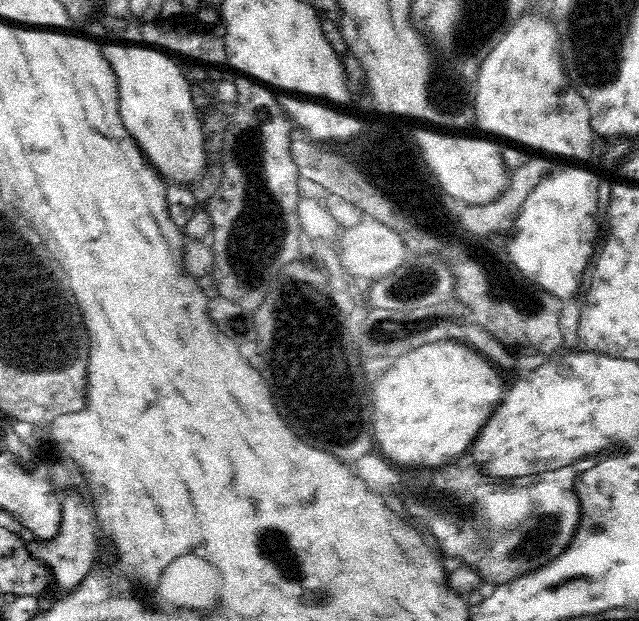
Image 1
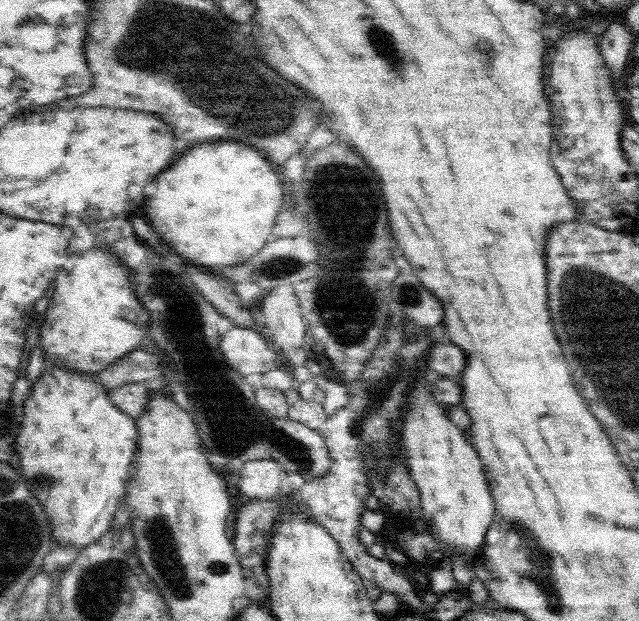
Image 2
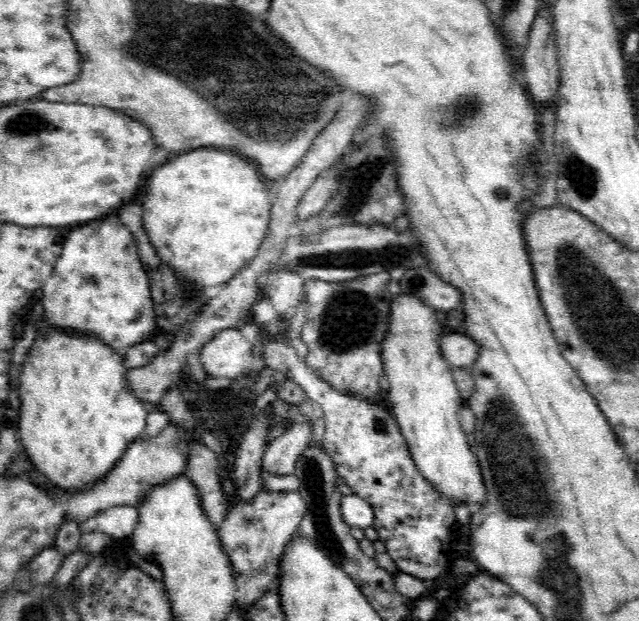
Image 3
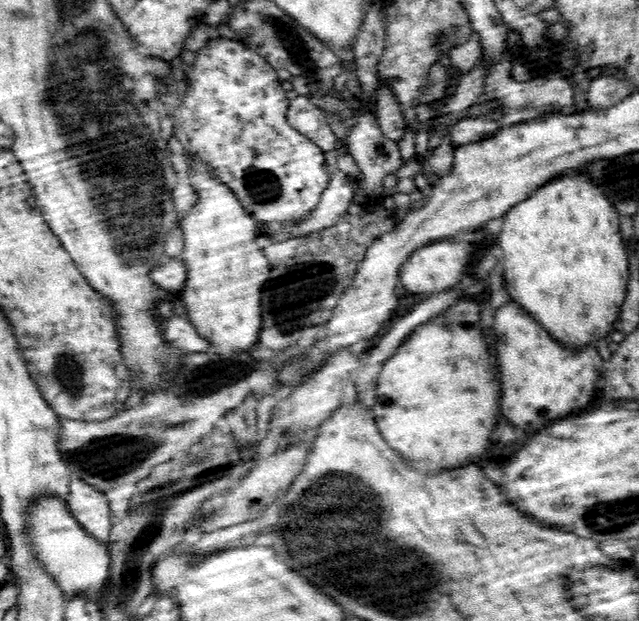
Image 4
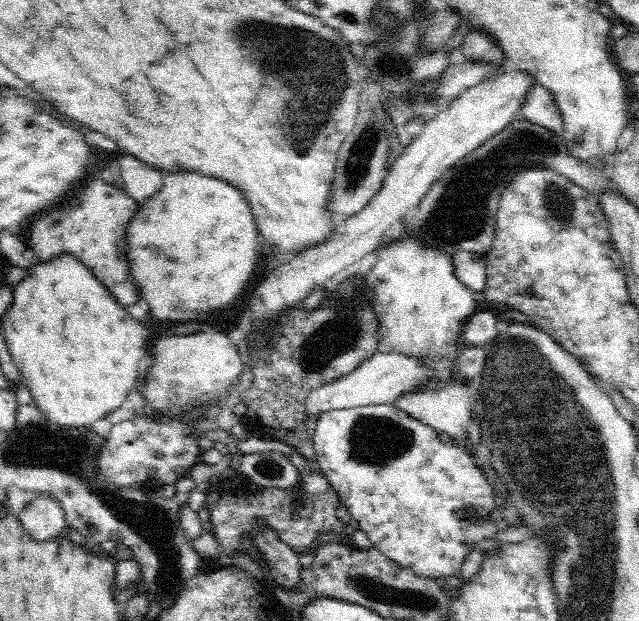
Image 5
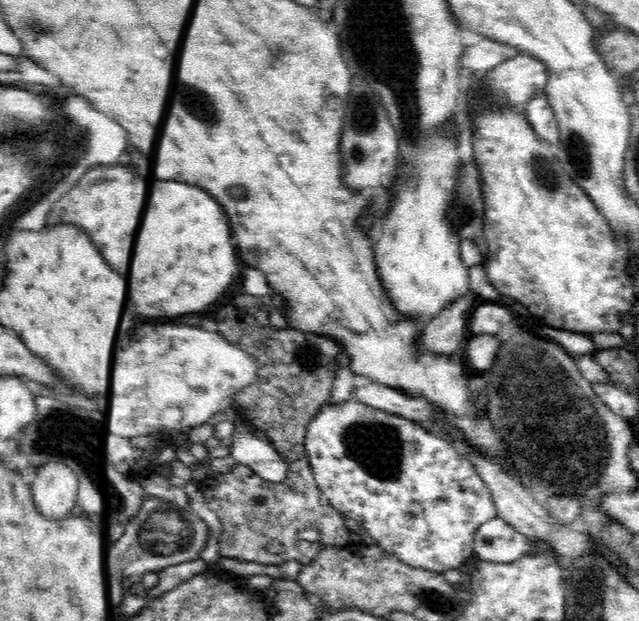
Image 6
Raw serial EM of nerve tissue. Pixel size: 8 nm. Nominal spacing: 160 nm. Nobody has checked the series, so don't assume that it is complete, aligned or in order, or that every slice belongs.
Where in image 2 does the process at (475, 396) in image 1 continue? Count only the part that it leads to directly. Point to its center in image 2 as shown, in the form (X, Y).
(218, 205)

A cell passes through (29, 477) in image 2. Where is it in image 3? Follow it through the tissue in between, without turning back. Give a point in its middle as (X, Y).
(77, 418)

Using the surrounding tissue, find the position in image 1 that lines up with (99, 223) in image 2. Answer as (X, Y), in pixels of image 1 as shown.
(553, 355)

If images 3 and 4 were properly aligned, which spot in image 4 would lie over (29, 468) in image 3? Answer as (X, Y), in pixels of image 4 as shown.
(617, 168)

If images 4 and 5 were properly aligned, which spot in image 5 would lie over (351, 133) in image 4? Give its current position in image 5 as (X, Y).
(297, 489)

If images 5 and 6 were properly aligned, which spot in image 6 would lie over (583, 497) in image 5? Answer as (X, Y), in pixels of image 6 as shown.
(579, 497)

